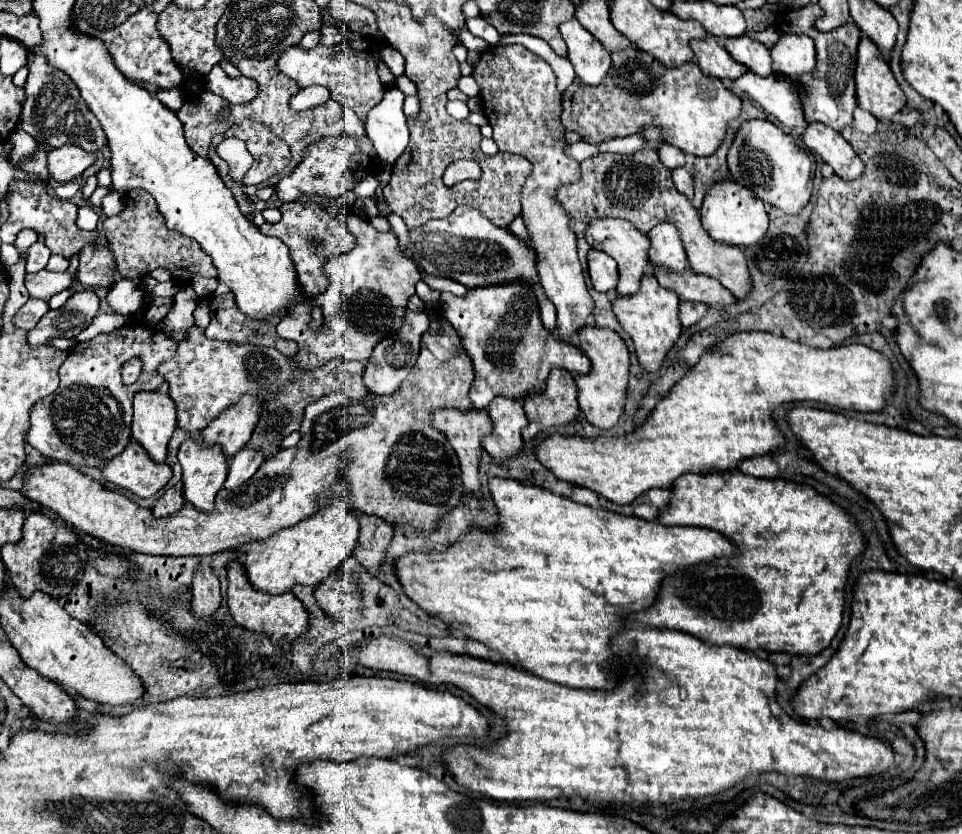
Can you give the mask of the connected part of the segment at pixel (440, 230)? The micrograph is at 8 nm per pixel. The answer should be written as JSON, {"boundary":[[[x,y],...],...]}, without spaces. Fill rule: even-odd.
{"boundary":[[[457,206],[443,220],[431,220],[409,230],[407,246],[397,244],[397,248],[401,256],[411,258],[423,272],[467,282],[467,286],[501,284],[517,278],[523,282],[537,282],[535,252],[531,246],[515,238],[507,228],[495,226],[473,206]]]}

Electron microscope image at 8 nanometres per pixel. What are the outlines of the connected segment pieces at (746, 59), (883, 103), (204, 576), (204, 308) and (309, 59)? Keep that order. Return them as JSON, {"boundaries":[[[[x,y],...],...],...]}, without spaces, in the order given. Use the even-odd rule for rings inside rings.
{"boundaries":[[[[743,34],[739,38],[727,38],[725,48],[737,62],[745,64],[751,72],[755,72],[759,76],[771,74],[771,54],[769,54],[769,50],[761,42],[749,38],[747,34]]],[[[861,36],[861,42],[859,42],[859,48],[857,48],[855,98],[857,98],[857,104],[863,110],[871,112],[877,120],[883,120],[883,122],[889,122],[905,106],[905,94],[899,88],[895,76],[891,74],[887,60],[883,58],[883,54],[879,54],[879,48],[867,36]]],[[[209,558],[201,560],[201,564],[195,568],[193,574],[193,612],[199,614],[211,614],[215,608],[221,604],[221,594],[219,594],[219,580],[209,566]]],[[[203,296],[195,308],[195,324],[199,328],[205,328],[209,324],[209,298]]],[[[323,44],[311,50],[305,50],[301,46],[291,46],[279,56],[277,68],[285,76],[297,80],[301,88],[313,84],[327,86],[331,90],[331,98],[343,106],[351,106],[361,120],[367,118],[367,112],[373,106],[377,106],[385,94],[385,88],[377,74],[377,62],[373,60],[371,52],[345,52],[339,46],[323,46]]]]}

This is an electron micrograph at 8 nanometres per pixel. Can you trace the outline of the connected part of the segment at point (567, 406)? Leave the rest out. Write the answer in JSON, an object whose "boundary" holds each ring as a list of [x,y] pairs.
{"boundary":[[[551,368],[547,376],[547,386],[523,402],[525,414],[529,418],[527,428],[521,430],[523,440],[533,440],[541,430],[557,424],[567,424],[577,418],[577,386],[573,376],[563,368]]]}

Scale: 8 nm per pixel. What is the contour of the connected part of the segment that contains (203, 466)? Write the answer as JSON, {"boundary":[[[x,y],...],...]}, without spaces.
{"boundary":[[[187,438],[177,454],[183,466],[183,496],[197,510],[209,512],[215,494],[227,480],[229,458],[221,446],[205,446],[195,438]]]}

